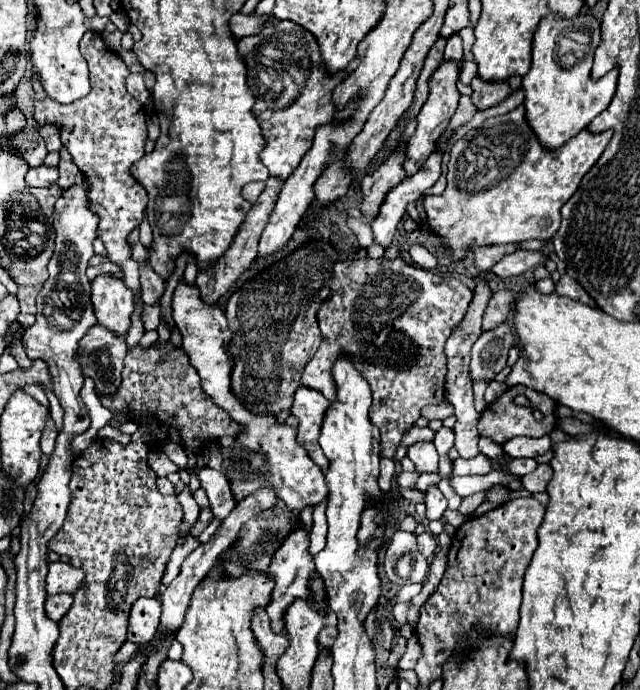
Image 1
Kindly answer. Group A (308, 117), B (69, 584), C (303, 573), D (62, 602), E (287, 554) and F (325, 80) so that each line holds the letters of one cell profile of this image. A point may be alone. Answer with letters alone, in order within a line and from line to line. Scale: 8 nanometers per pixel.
A F
B
C E
D

